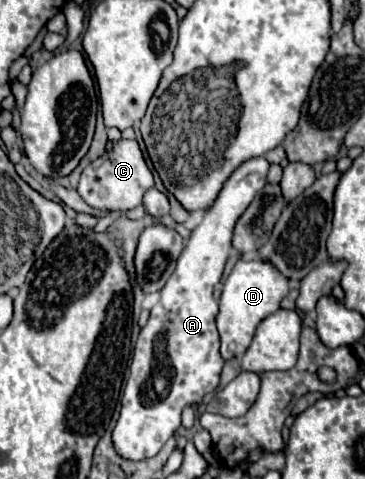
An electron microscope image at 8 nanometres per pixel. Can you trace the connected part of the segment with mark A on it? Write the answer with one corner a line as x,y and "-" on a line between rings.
254,157
230,175
214,207
204,213
202,223
192,231
174,273
160,291
160,303
152,307
146,327
138,333
130,377
122,395
120,419
112,431
114,449
122,459
144,461
154,457
178,433
182,411
202,403
204,395
216,389
224,359
218,351
220,343
214,327
218,301
212,293
228,259
234,223
266,185
268,167
270,163
264,157

